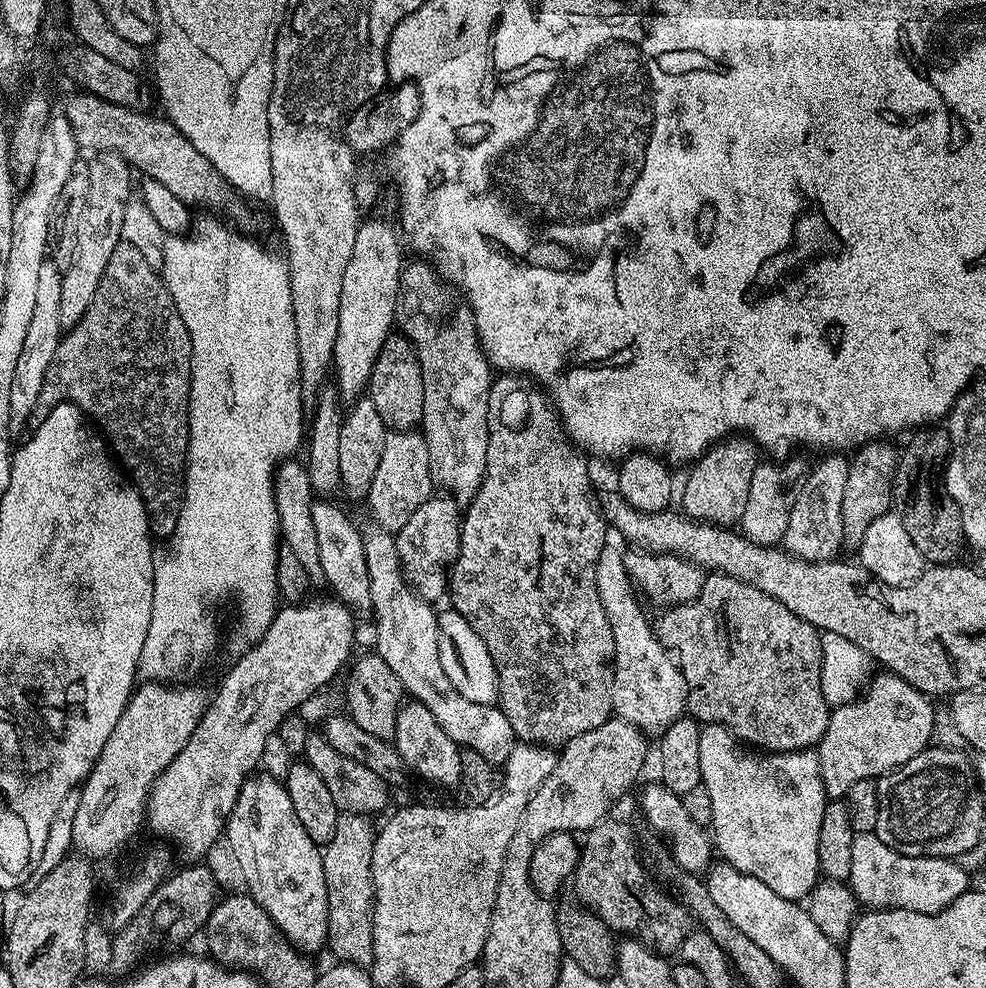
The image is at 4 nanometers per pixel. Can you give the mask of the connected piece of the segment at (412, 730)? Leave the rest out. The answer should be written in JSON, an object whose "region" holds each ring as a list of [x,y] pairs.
{"region":[[[409,699],[400,705],[400,712],[396,715],[395,746],[404,762],[405,769],[416,776],[421,776],[428,784],[441,784],[444,788],[457,787],[462,774],[461,747],[438,726],[438,718],[422,706],[422,702]]]}

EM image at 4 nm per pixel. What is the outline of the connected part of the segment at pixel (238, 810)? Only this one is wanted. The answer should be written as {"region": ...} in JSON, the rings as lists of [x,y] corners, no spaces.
{"region":[[[253,774],[248,777],[247,782],[242,786],[242,790],[238,794],[238,802],[234,802],[234,810],[228,819],[228,827],[226,829],[226,841],[232,847],[232,856],[236,859],[236,864],[240,867],[240,876],[244,879],[247,895],[254,898],[254,902],[258,902],[258,906],[262,906],[262,910],[266,910],[266,914],[274,922],[274,926],[278,926],[281,934],[298,949],[299,952],[305,954],[313,954],[321,947],[322,949],[328,943],[328,891],[326,890],[326,874],[324,873],[324,858],[322,855],[321,845],[315,844],[310,838],[310,834],[306,834],[306,830],[302,827],[302,822],[298,822],[298,814],[294,814],[294,802],[290,802],[290,794],[288,789],[284,787],[281,781],[267,774]]]}

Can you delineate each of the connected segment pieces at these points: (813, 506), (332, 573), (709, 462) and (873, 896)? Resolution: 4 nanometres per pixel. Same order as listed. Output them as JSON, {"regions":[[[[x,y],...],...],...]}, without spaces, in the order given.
{"regions":[[[[828,454],[820,465],[813,467],[804,477],[804,485],[790,510],[790,522],[786,526],[782,544],[787,551],[799,560],[830,560],[837,555],[839,548],[845,547],[842,534],[842,490],[846,490],[846,478],[848,477],[848,460],[840,457],[840,454]]],[[[320,498],[313,503],[314,535],[318,537],[318,558],[322,562],[324,584],[332,587],[335,599],[351,608],[353,613],[371,613],[370,574],[366,570],[366,550],[363,531],[328,498]]],[[[733,434],[716,441],[699,460],[687,469],[688,481],[684,484],[683,515],[706,524],[721,526],[739,525],[742,514],[746,510],[746,498],[750,498],[750,478],[754,478],[754,470],[758,463],[758,445],[751,435]]],[[[857,832],[850,857],[850,874],[846,884],[851,895],[853,892],[857,896],[855,899],[861,905],[864,903],[864,906],[869,909],[905,908],[914,910],[918,914],[933,916],[936,912],[941,912],[943,908],[949,908],[963,892],[969,891],[968,876],[970,876],[969,869],[955,859],[947,856],[907,856],[886,846],[886,842],[882,842],[882,838],[878,838],[875,832]]]]}

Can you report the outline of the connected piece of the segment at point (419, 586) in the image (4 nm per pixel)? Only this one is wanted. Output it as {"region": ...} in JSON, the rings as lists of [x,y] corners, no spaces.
{"region":[[[433,494],[414,510],[414,514],[410,514],[410,518],[406,518],[406,526],[395,533],[404,579],[423,600],[436,602],[443,592],[445,595],[449,591],[450,569],[460,553],[461,523],[461,505],[451,495]]]}

